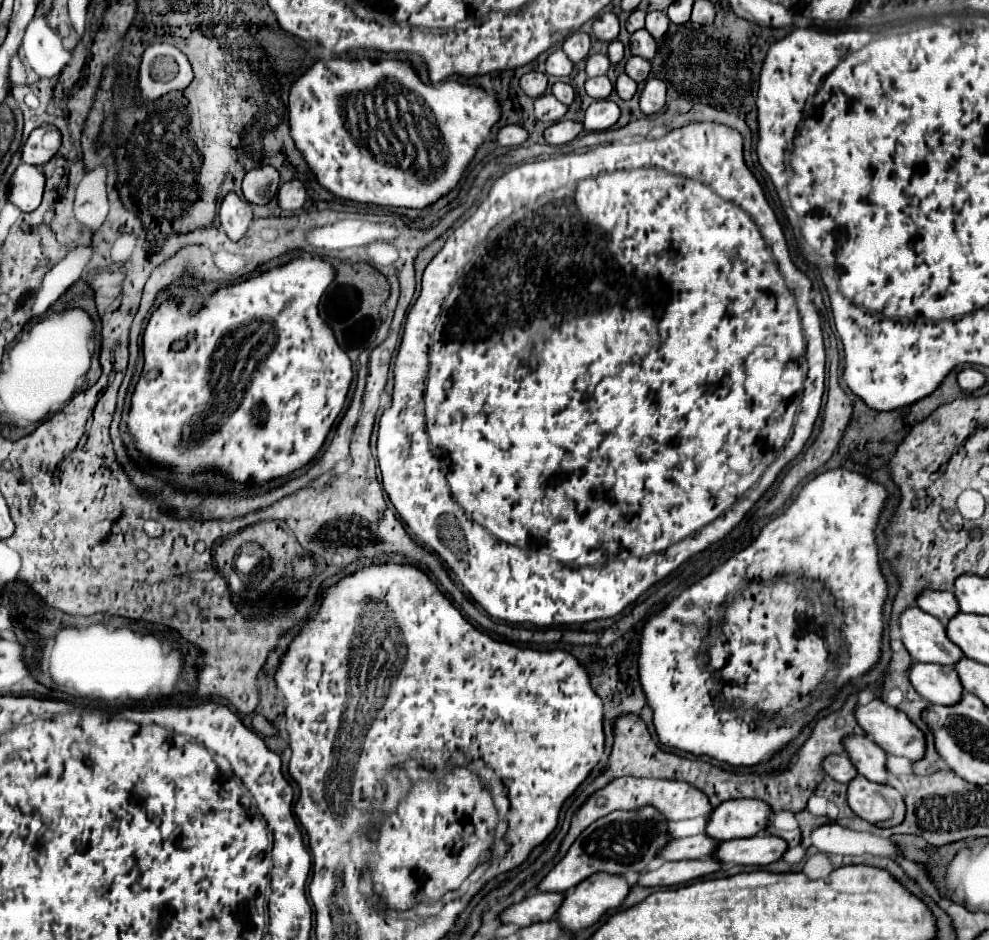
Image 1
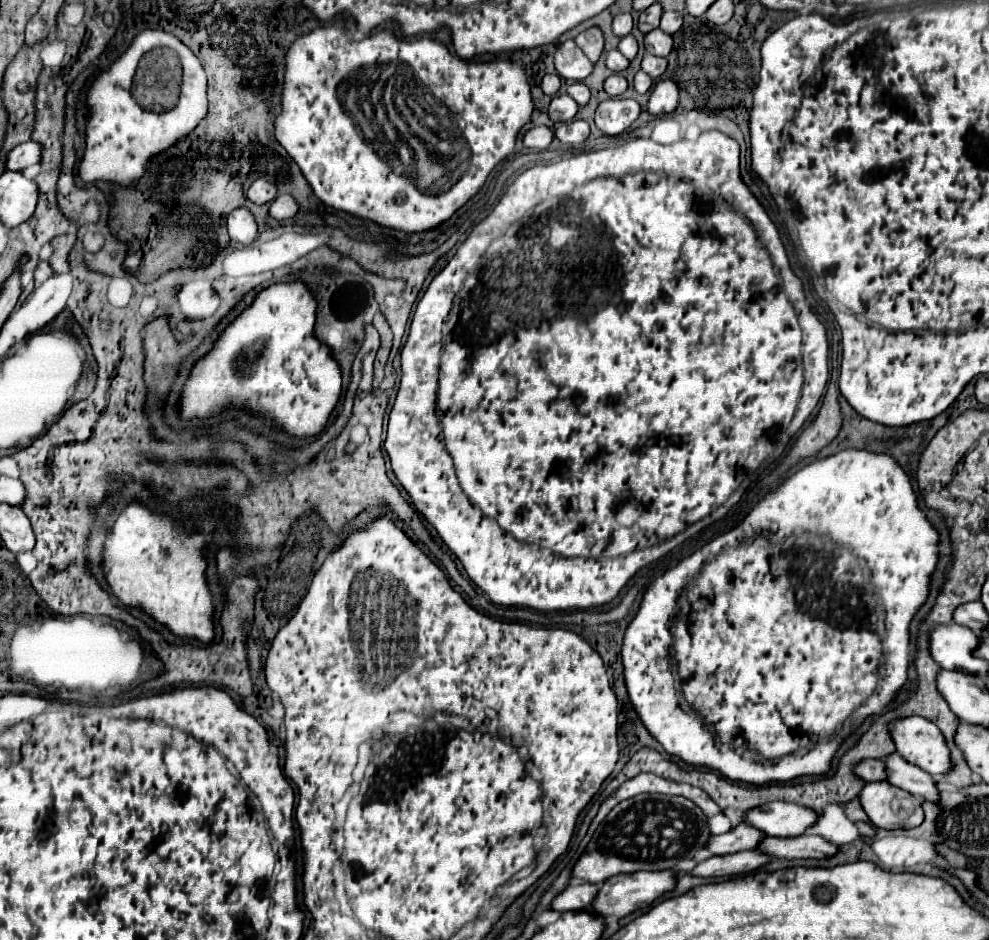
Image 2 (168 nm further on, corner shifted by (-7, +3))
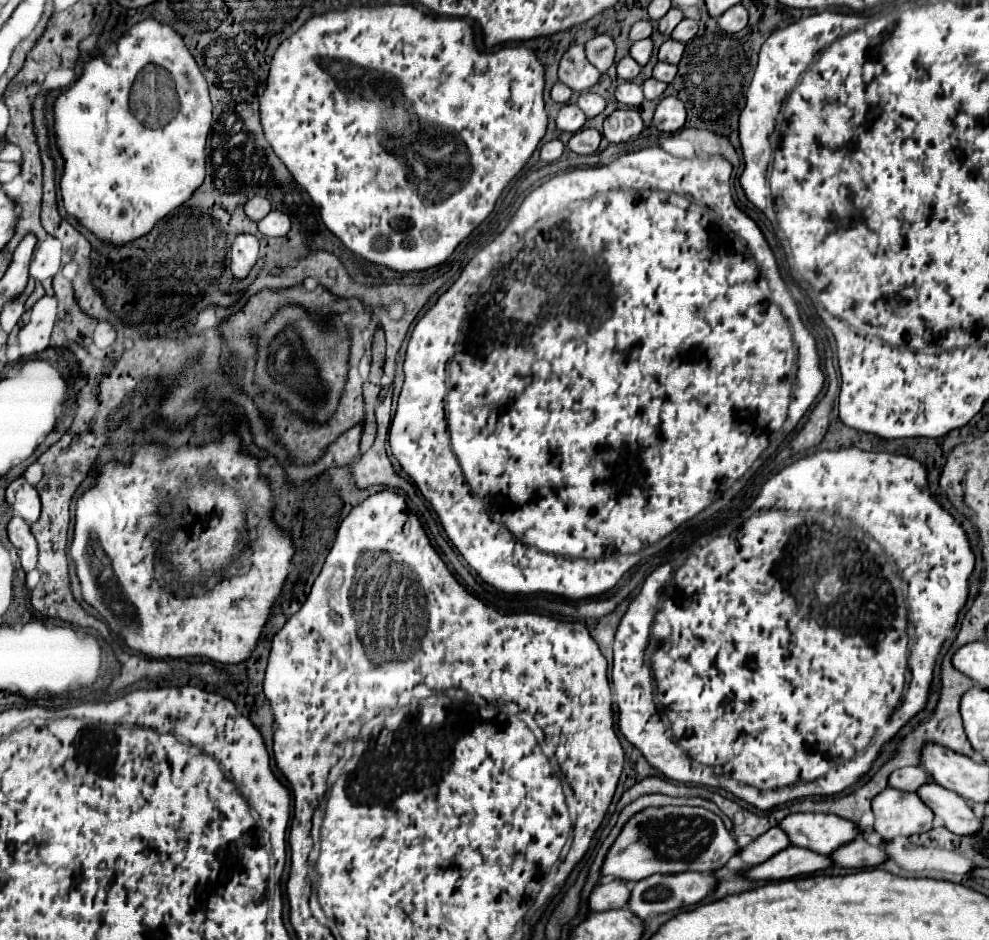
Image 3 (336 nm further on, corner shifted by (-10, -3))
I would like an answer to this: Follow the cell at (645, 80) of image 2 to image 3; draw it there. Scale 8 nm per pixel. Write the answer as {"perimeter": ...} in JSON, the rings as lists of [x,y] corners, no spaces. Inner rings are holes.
{"perimeter":[[[648,78],[644,82],[644,96],[646,96],[646,100],[660,98],[664,94],[664,90],[666,90],[666,82],[658,82],[656,78]]]}

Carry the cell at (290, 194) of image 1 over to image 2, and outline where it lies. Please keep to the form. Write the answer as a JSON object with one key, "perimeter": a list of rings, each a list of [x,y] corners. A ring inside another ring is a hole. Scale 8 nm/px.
{"perimeter":[[[291,194],[277,196],[277,198],[271,202],[271,208],[269,208],[269,214],[271,214],[275,220],[279,220],[279,222],[293,218],[297,212],[299,212],[299,204],[297,204],[297,200],[295,200]]]}

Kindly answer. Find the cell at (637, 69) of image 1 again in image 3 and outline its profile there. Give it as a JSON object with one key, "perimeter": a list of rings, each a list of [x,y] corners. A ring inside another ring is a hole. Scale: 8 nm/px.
{"perimeter":[[[658,62],[658,64],[654,66],[654,78],[660,80],[660,82],[666,82],[666,84],[670,84],[670,82],[674,80],[676,72],[678,72],[678,66],[674,66],[674,64]]]}

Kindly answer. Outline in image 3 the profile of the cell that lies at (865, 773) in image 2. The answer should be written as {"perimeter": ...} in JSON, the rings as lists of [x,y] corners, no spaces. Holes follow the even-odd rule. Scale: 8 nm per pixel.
{"perimeter":[[[900,768],[890,776],[890,786],[904,792],[916,792],[928,782],[932,782],[932,776],[922,768]]]}

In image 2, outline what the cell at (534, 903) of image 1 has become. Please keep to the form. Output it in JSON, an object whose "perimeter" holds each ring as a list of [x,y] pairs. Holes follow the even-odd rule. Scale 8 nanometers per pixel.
{"perimeter":[[[587,882],[569,884],[561,894],[557,894],[551,902],[551,910],[565,912],[565,910],[587,910],[593,896],[597,894],[597,886]]]}

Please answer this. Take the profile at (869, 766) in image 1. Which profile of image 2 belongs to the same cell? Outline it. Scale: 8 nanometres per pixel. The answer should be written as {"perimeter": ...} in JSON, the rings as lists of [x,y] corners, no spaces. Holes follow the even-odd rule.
{"perimeter":[[[897,752],[889,754],[883,760],[883,764],[885,764],[889,784],[903,788],[913,796],[921,796],[923,800],[937,800],[937,786],[925,770],[905,762]]]}

